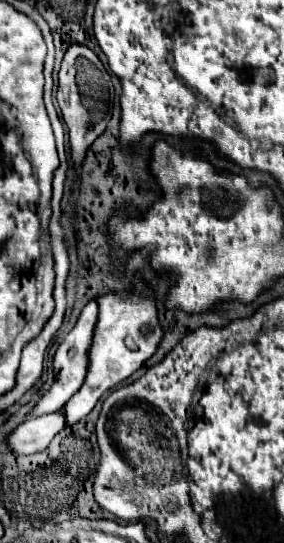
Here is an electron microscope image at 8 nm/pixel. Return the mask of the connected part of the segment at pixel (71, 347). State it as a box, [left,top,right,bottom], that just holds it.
[29,301,97,417]

